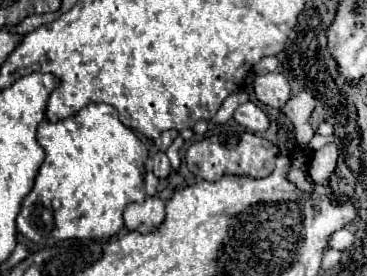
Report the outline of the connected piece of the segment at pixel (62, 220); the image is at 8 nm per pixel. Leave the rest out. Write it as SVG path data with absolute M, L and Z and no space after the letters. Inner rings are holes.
M88 104L70 118L58 122L42 120L38 126L38 144L44 148L46 158L38 170L34 188L22 200L22 208L16 218L18 232L28 240L36 244L48 244L52 236L54 240L106 240L124 226L124 208L132 202L144 202L144 162L148 158L148 150L144 142L118 120L114 106Z

